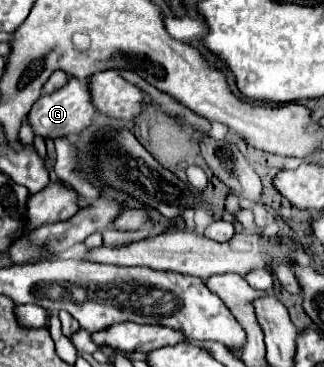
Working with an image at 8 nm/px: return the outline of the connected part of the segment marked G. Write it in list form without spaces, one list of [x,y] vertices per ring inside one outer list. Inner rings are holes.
[[[71,78],[63,88],[59,88],[53,94],[45,94],[41,96],[31,112],[29,112],[29,122],[33,126],[35,134],[41,134],[43,138],[59,138],[59,136],[69,136],[69,134],[79,134],[81,130],[85,130],[95,116],[95,108],[89,96],[89,78]]]

